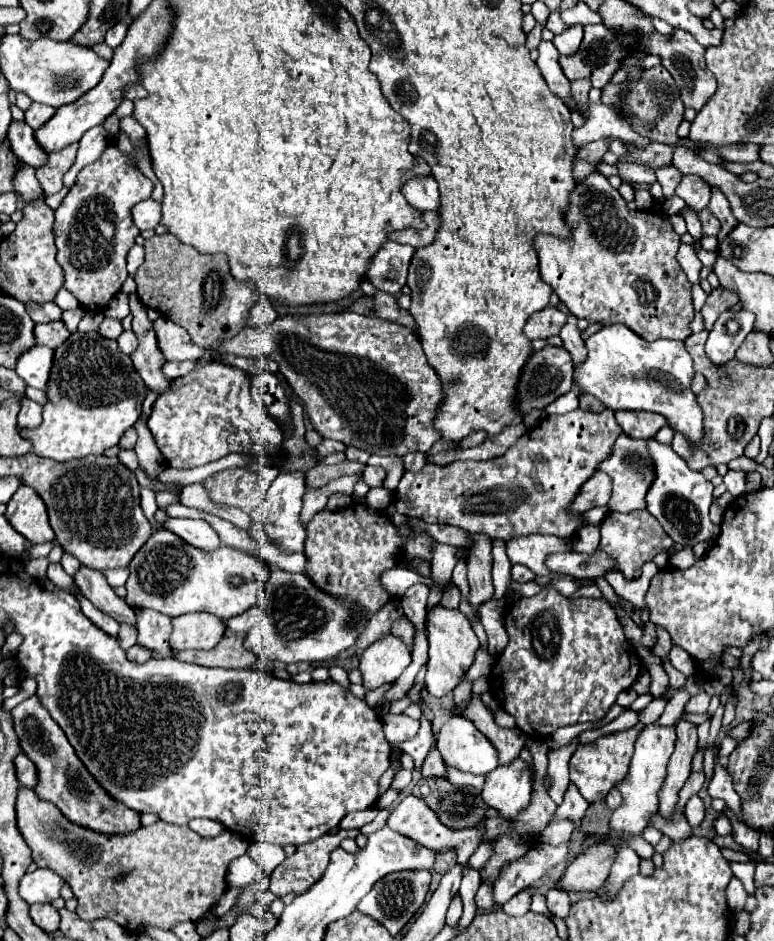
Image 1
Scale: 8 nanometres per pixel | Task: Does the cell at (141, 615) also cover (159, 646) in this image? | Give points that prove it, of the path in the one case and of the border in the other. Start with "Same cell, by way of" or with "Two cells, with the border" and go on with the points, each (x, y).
Same cell, by way of (144, 634)

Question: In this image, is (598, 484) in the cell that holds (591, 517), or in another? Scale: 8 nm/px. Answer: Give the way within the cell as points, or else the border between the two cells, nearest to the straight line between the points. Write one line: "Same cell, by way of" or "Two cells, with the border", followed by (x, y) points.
Two cells, with the border (583, 515), (584, 512), (587, 512), (592, 508), (609, 505)

